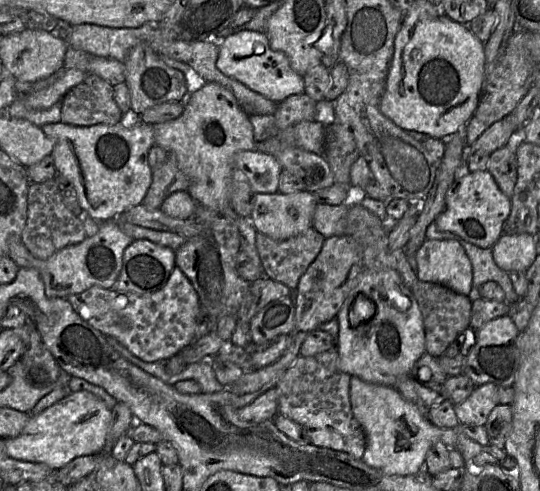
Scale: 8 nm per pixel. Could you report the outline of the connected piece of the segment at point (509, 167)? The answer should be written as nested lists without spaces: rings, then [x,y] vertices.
[[[507,143],[489,156],[487,170],[494,177],[501,191],[510,199],[517,182],[517,149],[514,143]]]

